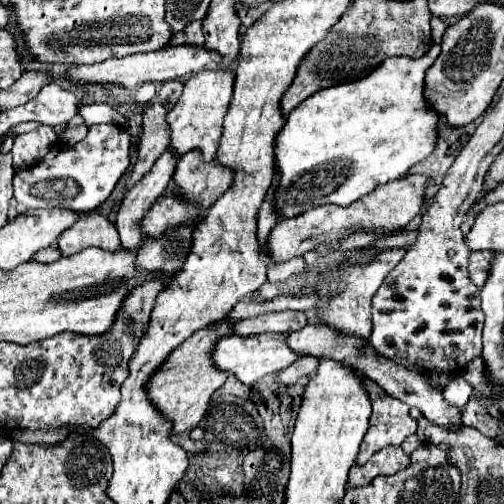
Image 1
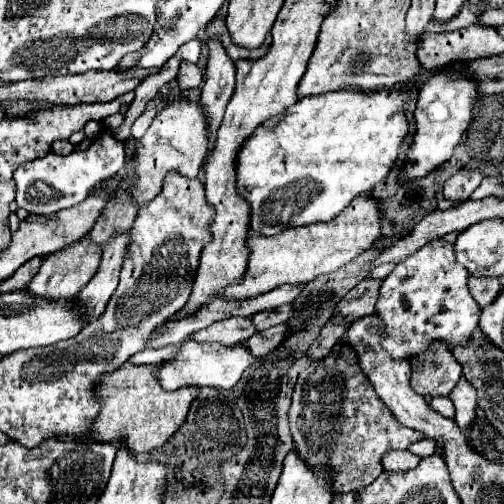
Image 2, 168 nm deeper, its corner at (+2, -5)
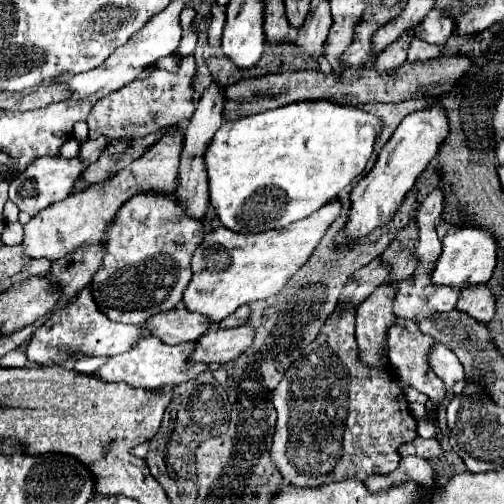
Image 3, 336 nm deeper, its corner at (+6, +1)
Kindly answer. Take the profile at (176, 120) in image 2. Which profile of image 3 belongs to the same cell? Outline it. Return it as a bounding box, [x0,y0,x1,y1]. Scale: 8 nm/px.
[24,130,182,260]

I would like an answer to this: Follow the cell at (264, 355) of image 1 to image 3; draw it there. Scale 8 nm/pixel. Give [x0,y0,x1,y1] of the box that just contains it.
[92,336,210,390]

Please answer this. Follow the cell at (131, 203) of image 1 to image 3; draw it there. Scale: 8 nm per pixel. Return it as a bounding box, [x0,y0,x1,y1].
[26,288,146,366]

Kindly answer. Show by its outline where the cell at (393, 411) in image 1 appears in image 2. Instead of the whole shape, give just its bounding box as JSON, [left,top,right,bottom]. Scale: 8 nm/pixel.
[288,346,424,492]

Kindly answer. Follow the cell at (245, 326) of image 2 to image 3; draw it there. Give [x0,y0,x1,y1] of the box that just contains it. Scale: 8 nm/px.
[144,306,210,344]

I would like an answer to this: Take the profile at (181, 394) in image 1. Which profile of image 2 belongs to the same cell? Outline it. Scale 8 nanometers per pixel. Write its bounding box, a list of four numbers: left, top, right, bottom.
[88,362,200,452]

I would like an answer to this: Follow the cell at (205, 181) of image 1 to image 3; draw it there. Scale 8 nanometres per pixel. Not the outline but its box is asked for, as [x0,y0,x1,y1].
[90,194,204,324]

